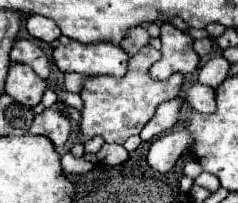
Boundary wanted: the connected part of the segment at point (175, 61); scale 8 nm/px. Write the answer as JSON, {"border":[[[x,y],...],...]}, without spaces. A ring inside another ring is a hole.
{"border":[[[161,25],[161,59],[151,65],[153,79],[169,79],[173,73],[193,73],[199,67],[199,55],[193,51],[193,39],[173,25]]]}

